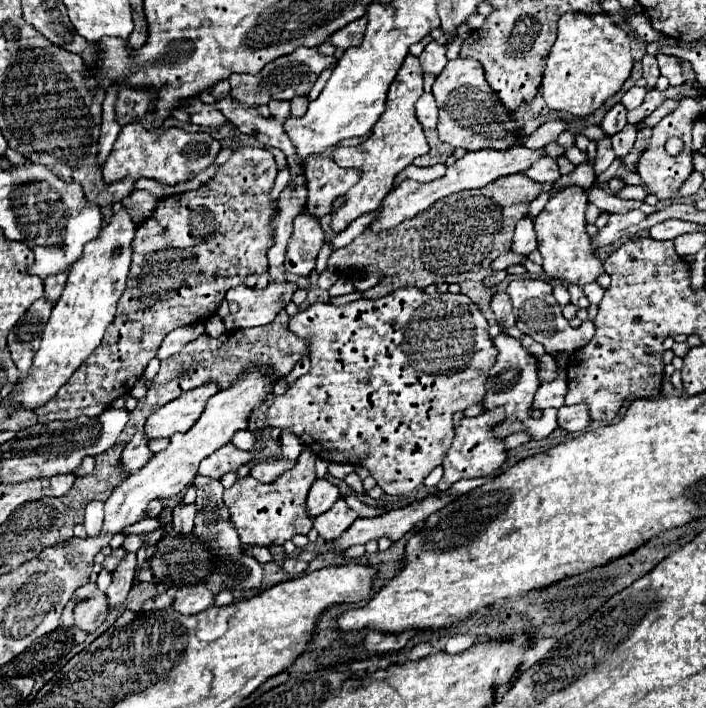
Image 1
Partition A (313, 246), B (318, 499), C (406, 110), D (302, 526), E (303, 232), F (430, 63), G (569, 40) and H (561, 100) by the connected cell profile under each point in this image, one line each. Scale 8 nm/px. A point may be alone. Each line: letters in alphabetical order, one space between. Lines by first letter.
A E
B
C
D
F
G H

